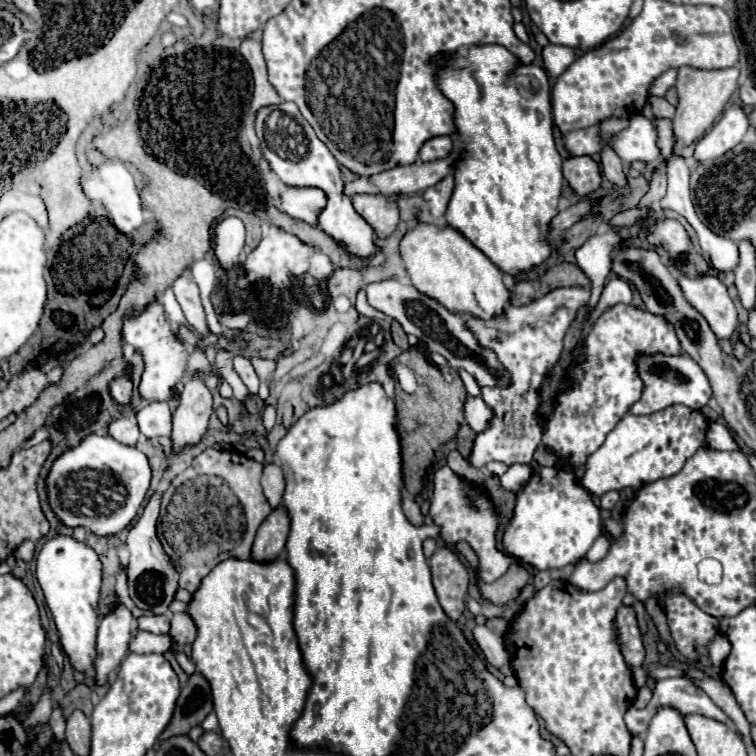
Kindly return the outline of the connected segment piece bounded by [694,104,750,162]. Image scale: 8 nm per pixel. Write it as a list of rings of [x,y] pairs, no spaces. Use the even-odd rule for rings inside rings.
[[[732,104],[724,110],[722,118],[712,126],[710,132],[704,134],[702,140],[696,142],[694,158],[700,162],[720,158],[724,152],[732,150],[736,144],[742,142],[744,134],[748,132],[748,114],[742,106]]]

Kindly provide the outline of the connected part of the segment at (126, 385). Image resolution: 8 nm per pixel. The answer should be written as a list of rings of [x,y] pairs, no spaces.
[[[126,370],[124,376],[114,378],[114,380],[108,384],[108,390],[110,390],[112,400],[116,400],[116,404],[128,406],[128,404],[132,402],[132,380],[130,380],[130,370]]]

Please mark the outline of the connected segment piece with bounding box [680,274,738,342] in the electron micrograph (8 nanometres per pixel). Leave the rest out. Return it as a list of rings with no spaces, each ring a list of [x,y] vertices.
[[[704,274],[698,278],[680,278],[680,286],[688,302],[706,318],[718,342],[730,340],[738,326],[736,306],[730,300],[720,278]]]

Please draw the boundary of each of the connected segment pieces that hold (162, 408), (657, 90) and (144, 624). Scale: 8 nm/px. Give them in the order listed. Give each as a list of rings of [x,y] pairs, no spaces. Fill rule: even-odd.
[[[152,402],[140,412],[136,412],[138,418],[138,428],[146,438],[160,438],[160,436],[170,436],[172,424],[172,412],[166,402]]]
[[[668,70],[668,72],[660,74],[660,76],[652,82],[648,94],[650,94],[650,96],[664,96],[666,90],[668,90],[670,86],[674,86],[674,82],[676,82],[676,74],[678,74],[676,70]]]
[[[142,616],[138,618],[138,630],[148,630],[152,634],[168,634],[170,616]]]

